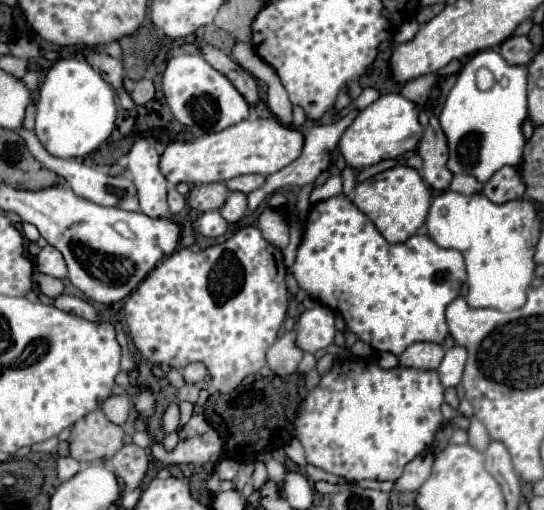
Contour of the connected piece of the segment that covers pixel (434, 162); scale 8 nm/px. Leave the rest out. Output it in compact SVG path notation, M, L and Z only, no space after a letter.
M435 112L429 116L429 126L423 134L423 140L419 144L419 156L423 158L421 178L433 188L433 190L445 190L449 188L453 174L447 168L449 160L449 148L445 132L439 126L439 120Z

